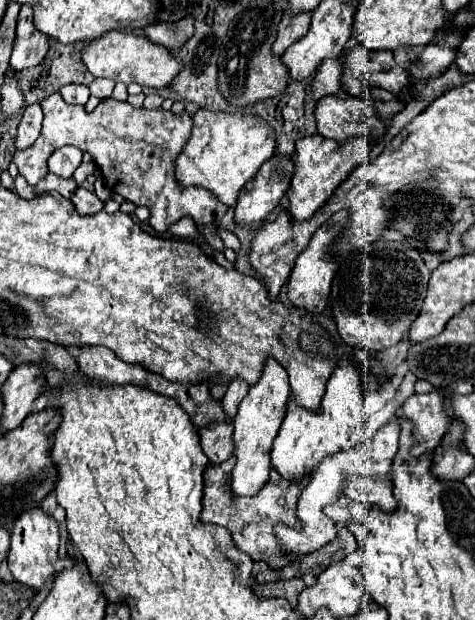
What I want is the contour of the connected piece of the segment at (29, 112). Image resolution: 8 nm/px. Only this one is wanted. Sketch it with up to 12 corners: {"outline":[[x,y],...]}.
{"outline":[[42,105],[24,109],[16,147],[30,147],[42,129]]}

